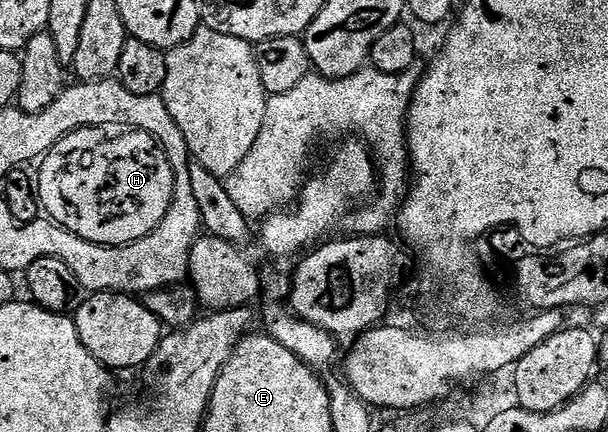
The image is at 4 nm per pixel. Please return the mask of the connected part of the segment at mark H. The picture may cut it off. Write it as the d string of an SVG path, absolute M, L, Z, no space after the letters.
M84 128L68 134L47 152L38 173L36 192L44 197L48 209L64 225L78 231L80 235L96 241L126 241L148 231L173 201L176 177L169 158L152 135L144 131L126 131L116 137L109 135L103 128Z

